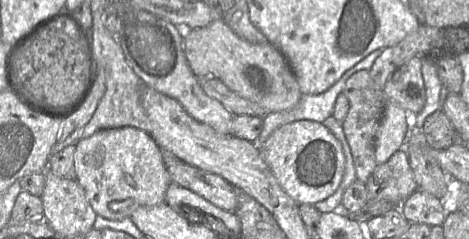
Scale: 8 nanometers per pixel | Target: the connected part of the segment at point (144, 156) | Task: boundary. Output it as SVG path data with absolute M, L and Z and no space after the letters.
M136 127L102 129L76 143L74 164L76 180L85 190L87 200L97 215L109 220L121 220L141 206L164 203L165 194L172 182L163 160L163 150L149 133Z

